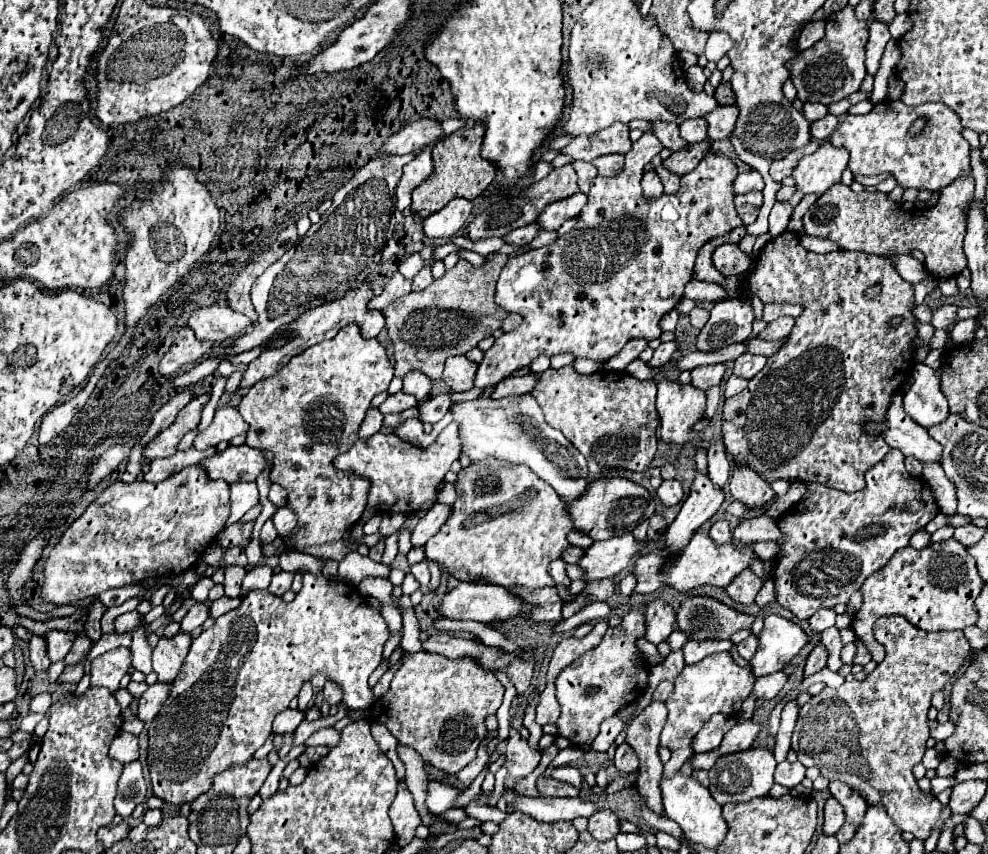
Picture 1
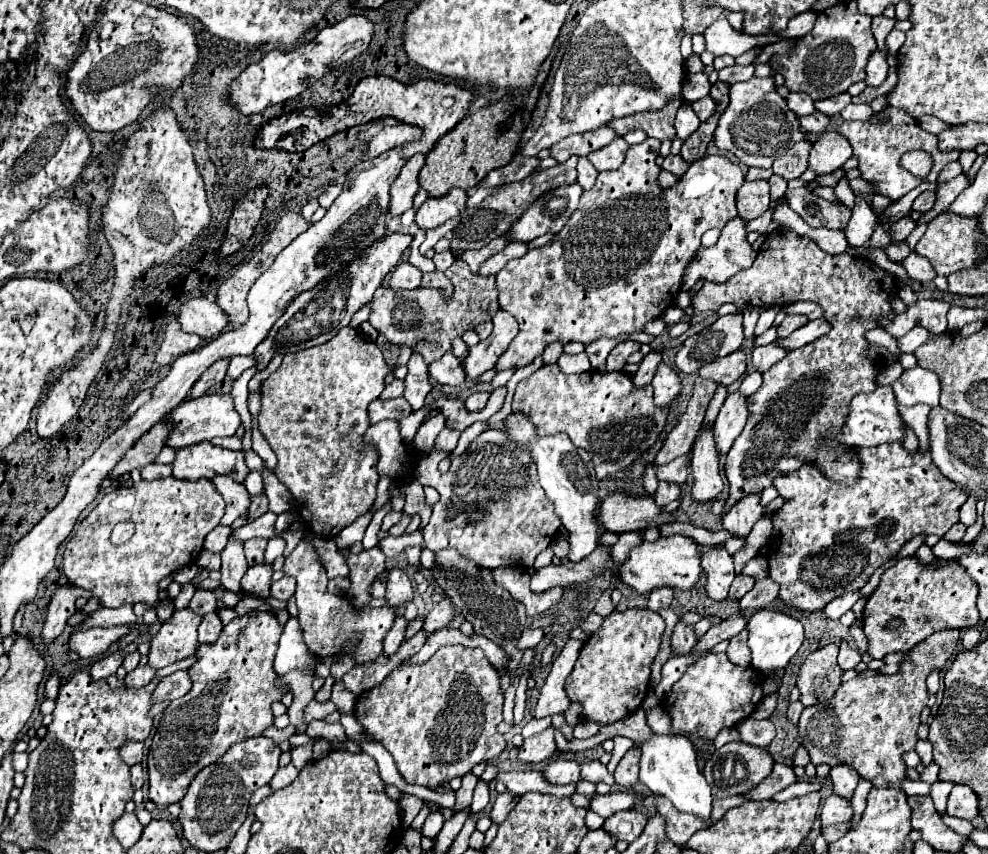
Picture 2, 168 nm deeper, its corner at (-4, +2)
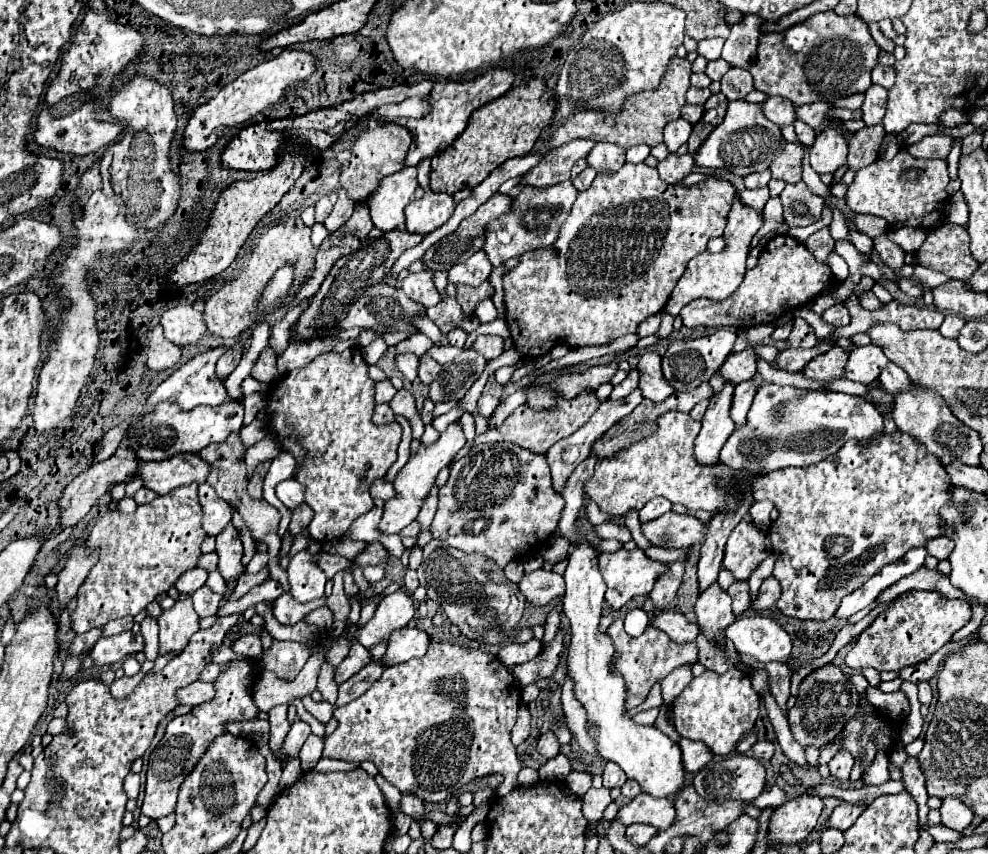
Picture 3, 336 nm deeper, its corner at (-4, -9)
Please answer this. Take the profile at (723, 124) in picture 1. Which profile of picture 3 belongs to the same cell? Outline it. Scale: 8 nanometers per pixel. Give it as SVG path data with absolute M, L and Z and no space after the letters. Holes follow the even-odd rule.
M685 103L683 109L681 109L681 117L689 123L697 123L703 115L703 105L691 105L691 103Z

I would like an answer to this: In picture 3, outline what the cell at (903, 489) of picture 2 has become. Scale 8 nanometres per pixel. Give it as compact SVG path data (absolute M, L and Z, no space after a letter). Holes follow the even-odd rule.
M901 431L881 435L879 441L869 441L869 445L847 441L841 451L817 465L785 467L751 481L753 497L769 499L779 509L779 519L769 527L773 555L777 557L773 577L781 583L777 609L803 621L833 617L841 599L859 589L883 565L897 561L911 547L923 547L925 541L943 535L939 509L951 499L949 485L941 461Z

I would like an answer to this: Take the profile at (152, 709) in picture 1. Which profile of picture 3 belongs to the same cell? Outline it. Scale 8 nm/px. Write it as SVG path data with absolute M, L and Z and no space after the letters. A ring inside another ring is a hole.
M195 681L189 687L177 691L179 705L201 705L205 701L211 701L213 697L215 697L213 683L205 683L205 681Z

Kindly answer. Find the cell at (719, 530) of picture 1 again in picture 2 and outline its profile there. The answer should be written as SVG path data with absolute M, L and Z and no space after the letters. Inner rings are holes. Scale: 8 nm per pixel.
M723 544L713 546L711 550L707 550L703 554L701 566L707 574L707 594L713 600L723 600L727 598L729 586L735 578L735 570L733 570L733 556L725 550Z

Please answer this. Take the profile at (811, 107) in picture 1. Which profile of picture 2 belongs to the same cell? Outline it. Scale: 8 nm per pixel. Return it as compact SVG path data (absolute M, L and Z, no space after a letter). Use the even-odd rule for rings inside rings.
M789 94L789 98L787 98L787 104L789 104L789 108L795 112L795 114L799 114L799 116L809 116L809 114L813 114L815 112L815 102L813 102L813 98L809 98L809 94Z

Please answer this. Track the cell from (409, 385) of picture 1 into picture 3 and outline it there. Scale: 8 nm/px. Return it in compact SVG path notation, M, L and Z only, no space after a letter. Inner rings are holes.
M397 353L395 355L395 365L397 365L397 369L409 379L409 381L413 381L415 377L417 377L417 355L413 355L413 353Z

